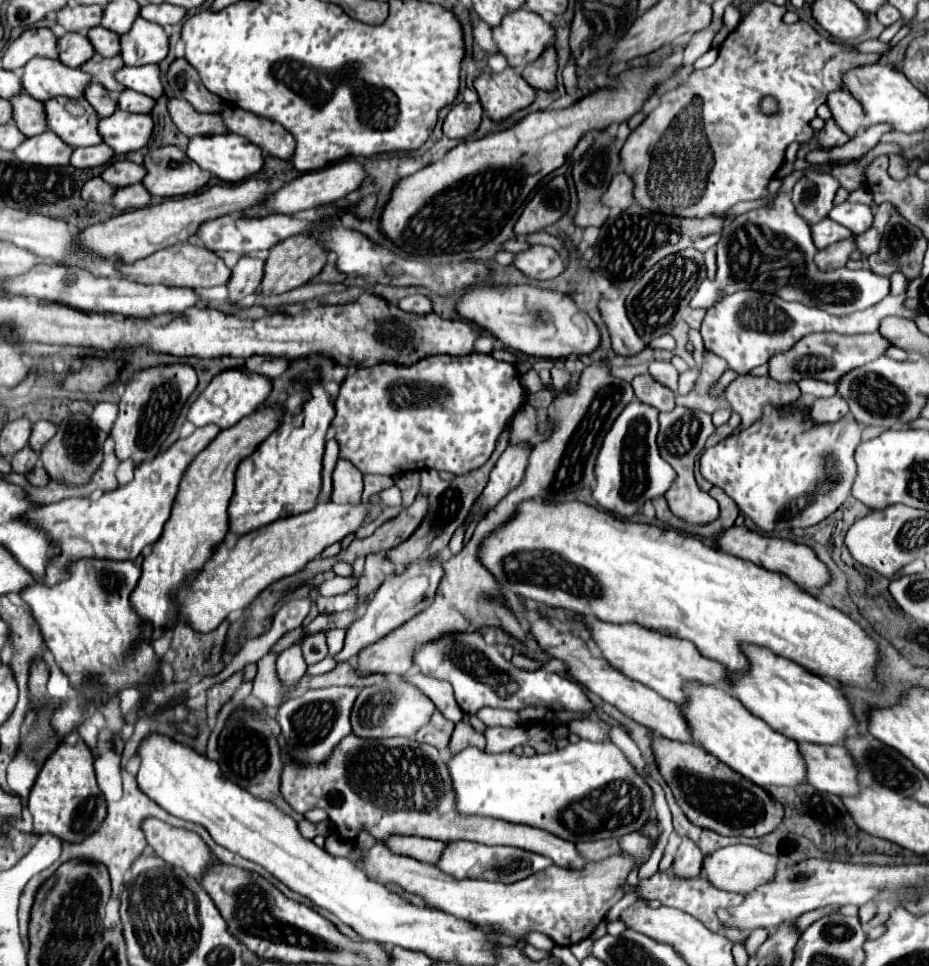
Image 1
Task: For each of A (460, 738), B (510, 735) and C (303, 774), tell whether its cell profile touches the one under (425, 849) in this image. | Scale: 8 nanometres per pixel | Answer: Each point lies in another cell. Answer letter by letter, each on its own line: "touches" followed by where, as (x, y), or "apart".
A: apart
B: apart
C: touches (416, 835)

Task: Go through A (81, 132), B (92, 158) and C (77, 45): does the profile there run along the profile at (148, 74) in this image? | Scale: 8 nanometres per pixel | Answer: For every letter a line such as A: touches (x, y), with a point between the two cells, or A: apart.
A: apart
B: apart
C: apart

